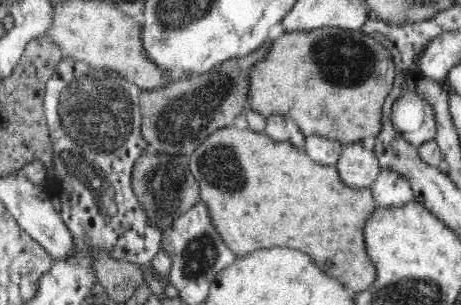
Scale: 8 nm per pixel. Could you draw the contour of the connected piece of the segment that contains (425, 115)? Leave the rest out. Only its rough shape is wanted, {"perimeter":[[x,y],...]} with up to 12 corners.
{"perimeter":[[414,91],[391,109],[396,132],[416,148],[435,138],[432,106]]}

